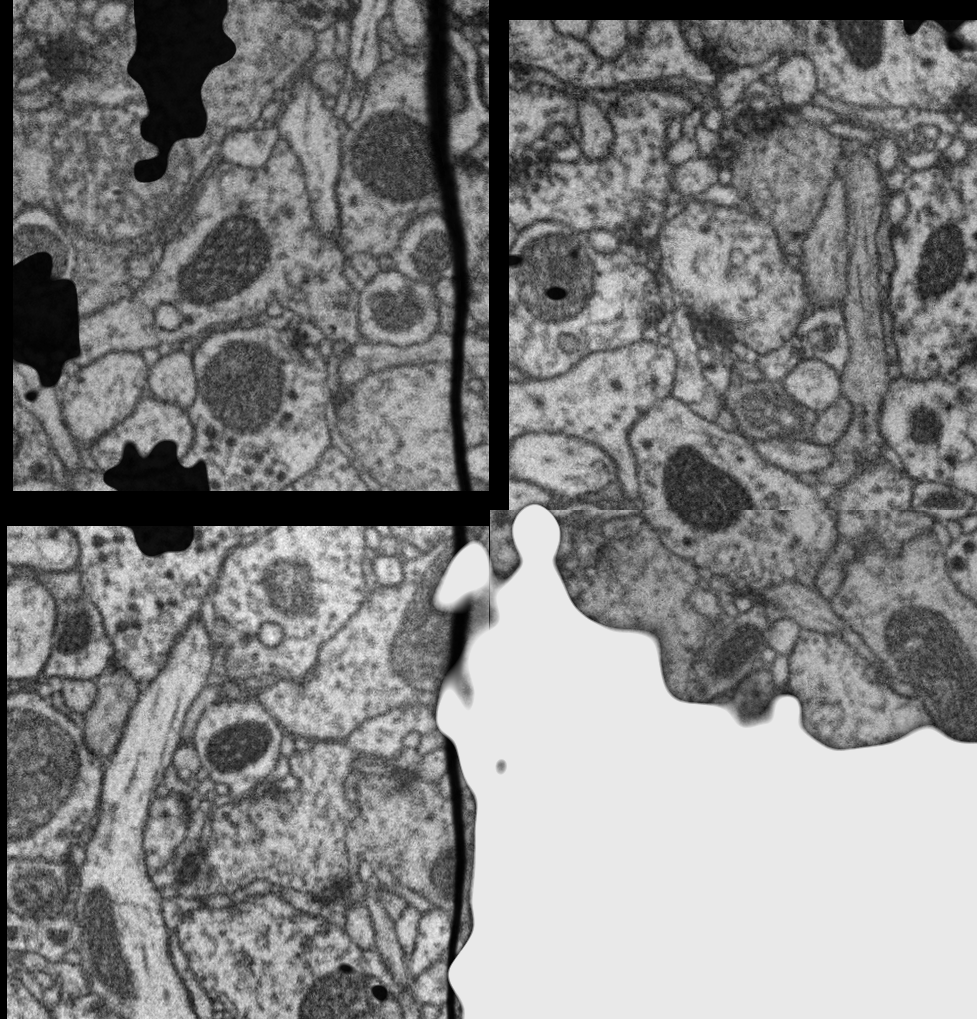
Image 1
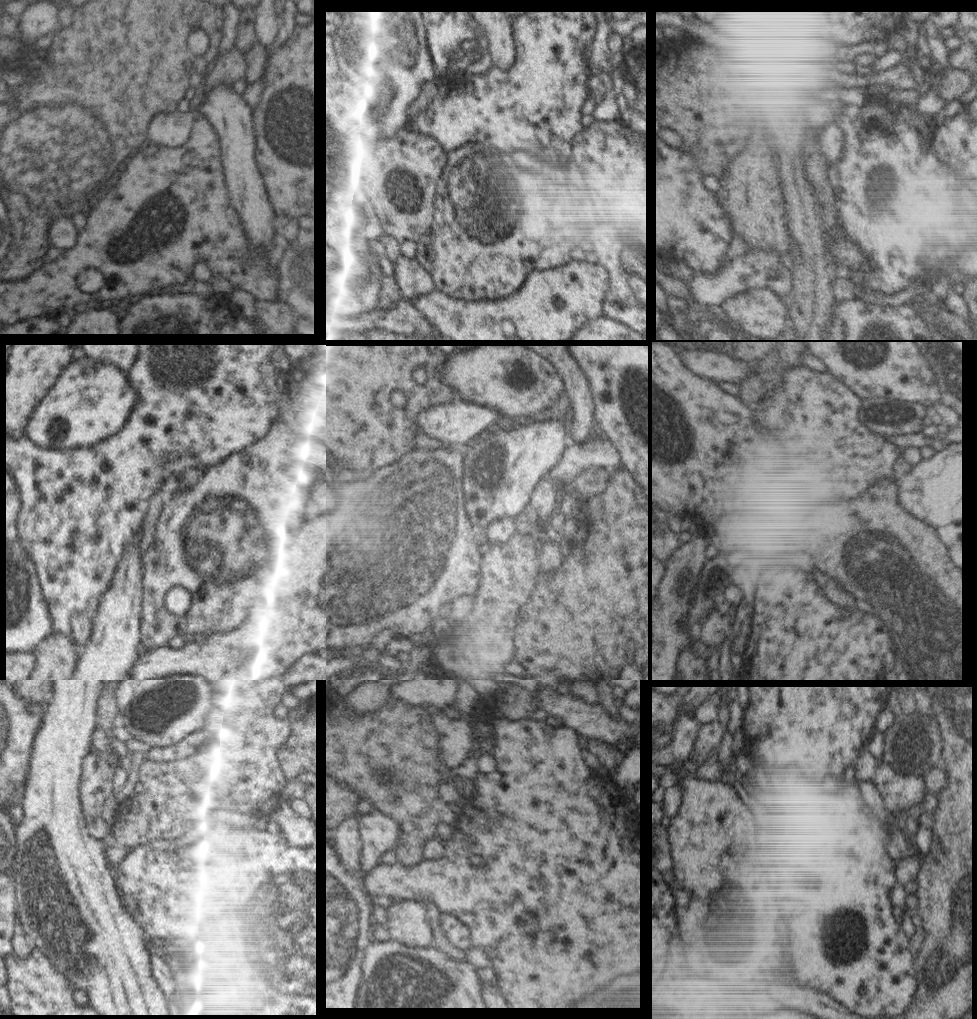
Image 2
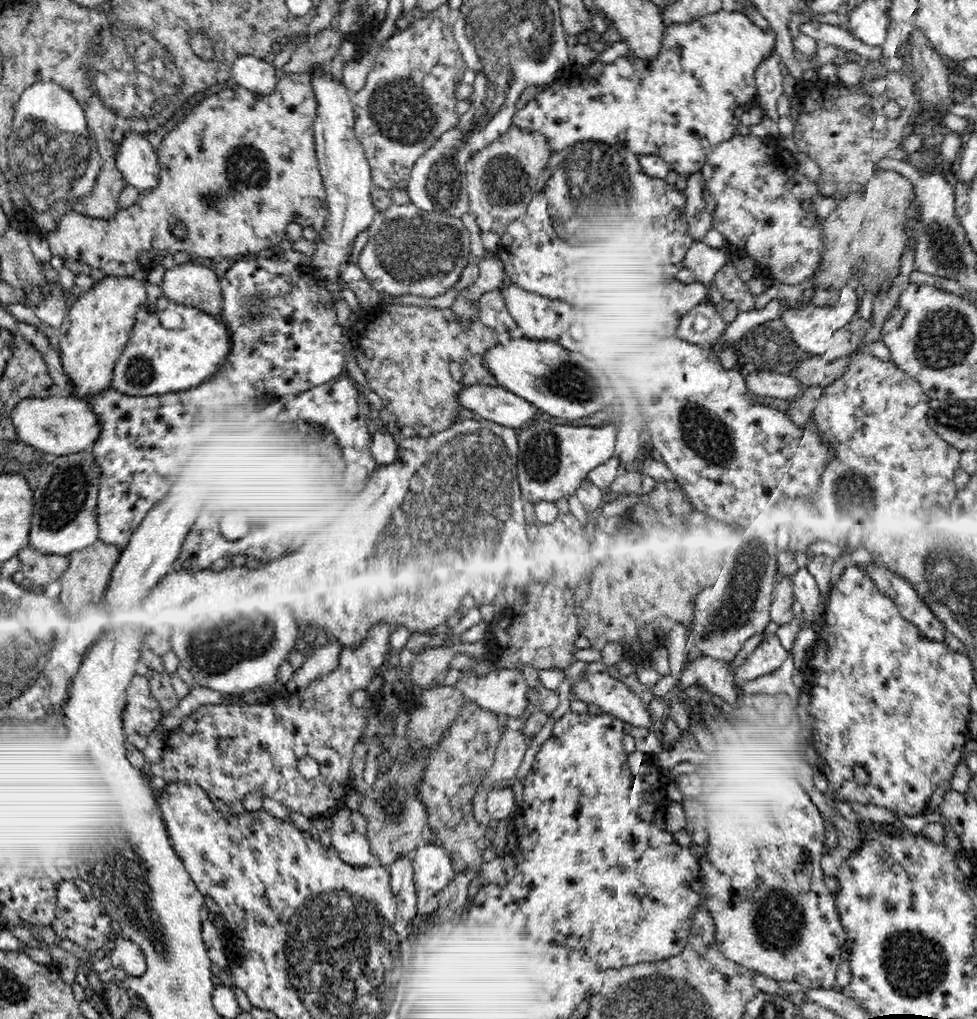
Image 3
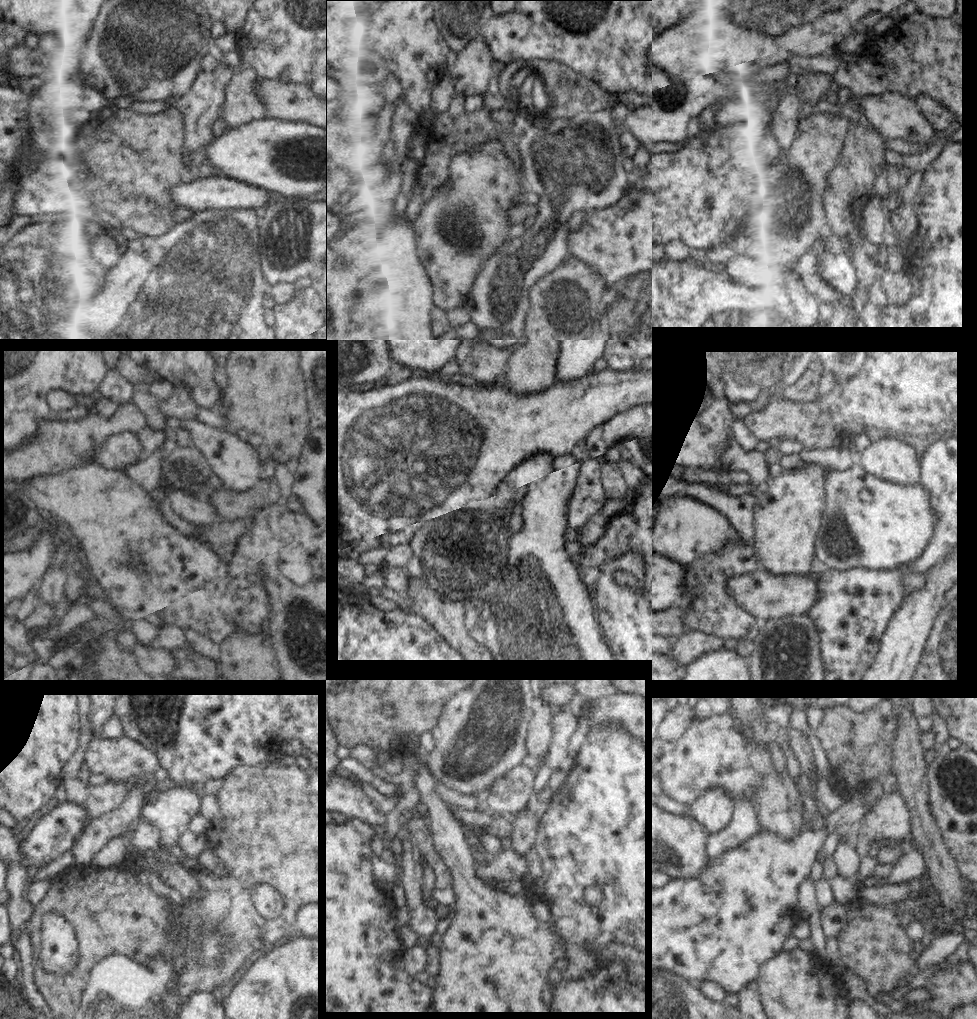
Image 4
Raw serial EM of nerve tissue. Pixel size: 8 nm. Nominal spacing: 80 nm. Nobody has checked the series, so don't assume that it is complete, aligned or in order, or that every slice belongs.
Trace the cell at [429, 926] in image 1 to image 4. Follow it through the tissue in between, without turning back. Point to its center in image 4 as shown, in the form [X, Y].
[839, 272]

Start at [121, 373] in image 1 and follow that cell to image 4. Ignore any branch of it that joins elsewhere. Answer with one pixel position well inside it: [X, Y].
[788, 514]

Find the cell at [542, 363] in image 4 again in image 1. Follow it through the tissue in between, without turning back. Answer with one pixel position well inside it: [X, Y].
[118, 691]

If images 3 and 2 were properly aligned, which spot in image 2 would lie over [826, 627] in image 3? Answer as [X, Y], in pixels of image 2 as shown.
[754, 631]

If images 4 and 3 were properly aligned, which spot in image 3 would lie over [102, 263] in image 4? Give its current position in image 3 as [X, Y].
[374, 454]

